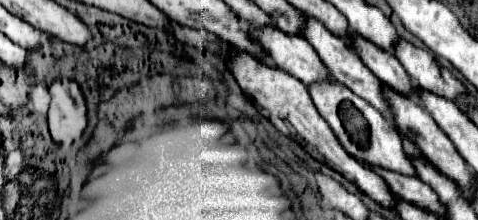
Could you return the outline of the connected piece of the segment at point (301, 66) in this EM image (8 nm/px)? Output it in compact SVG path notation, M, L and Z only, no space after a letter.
M249 27L255 41L263 45L273 63L285 73L297 77L303 85L313 85L331 79L325 63L319 59L317 51L307 43L307 39L297 35L287 35L279 29L275 31L255 31Z

